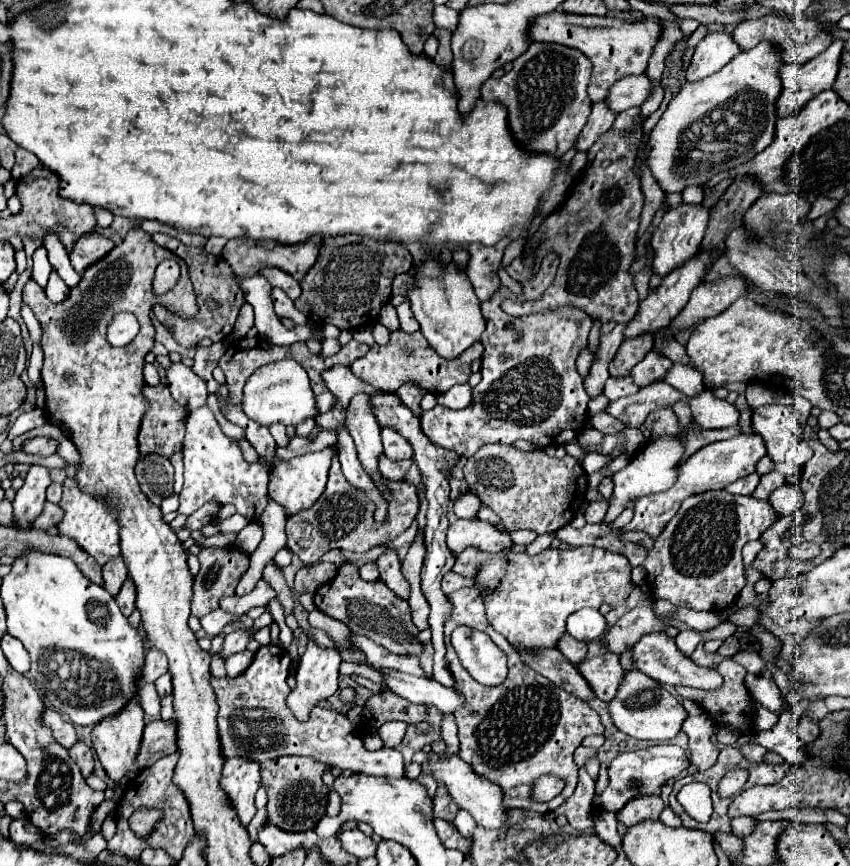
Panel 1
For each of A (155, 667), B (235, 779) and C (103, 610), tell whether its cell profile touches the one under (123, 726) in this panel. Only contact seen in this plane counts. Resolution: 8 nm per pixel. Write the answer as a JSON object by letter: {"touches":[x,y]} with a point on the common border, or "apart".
{"A":"apart","B":"apart","C":{"touches":[118,711]}}

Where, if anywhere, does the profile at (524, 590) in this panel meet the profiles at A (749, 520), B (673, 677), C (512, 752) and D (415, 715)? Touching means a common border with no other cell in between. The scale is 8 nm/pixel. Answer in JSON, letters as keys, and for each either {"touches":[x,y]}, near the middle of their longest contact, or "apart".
{"A":{"touches":[607,549]},"B":"apart","C":{"touches":[487,618]},"D":"apart"}

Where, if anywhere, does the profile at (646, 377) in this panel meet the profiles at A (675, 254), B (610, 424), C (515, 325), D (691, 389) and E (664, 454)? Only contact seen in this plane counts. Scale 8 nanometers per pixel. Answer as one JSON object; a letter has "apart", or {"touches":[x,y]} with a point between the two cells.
{"A":"apart","B":"apart","C":"apart","D":{"touches":[668,371]},"E":"apart"}

